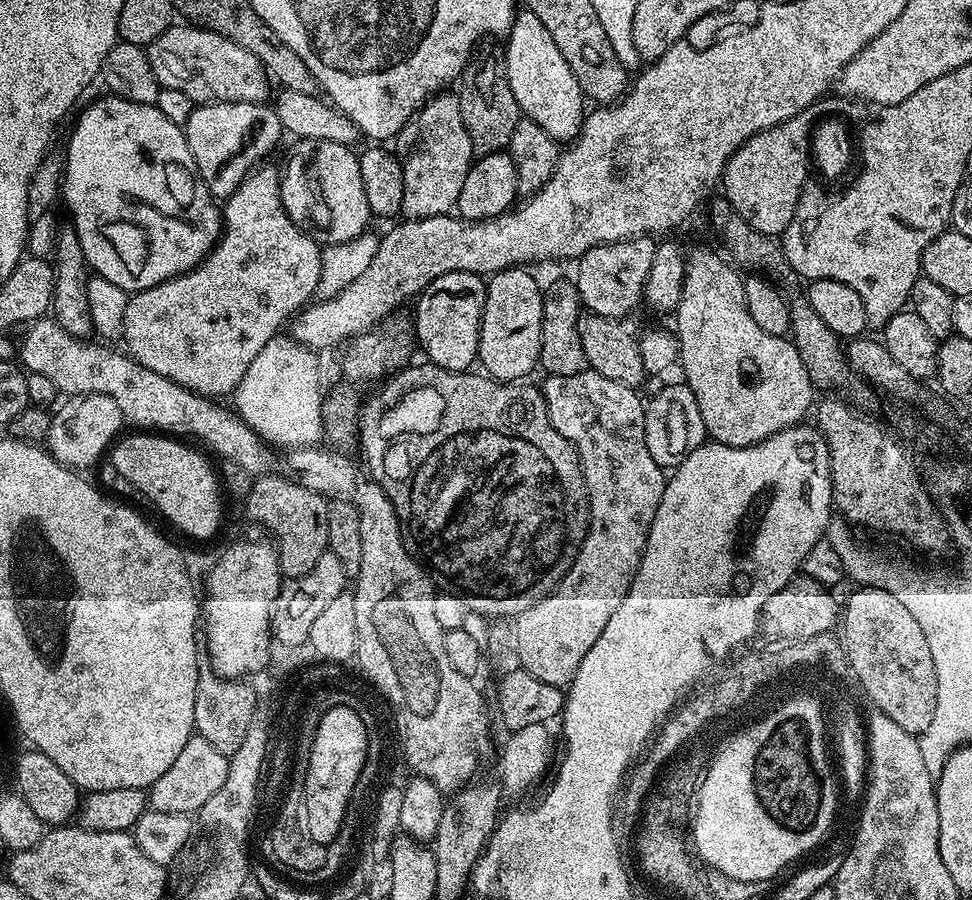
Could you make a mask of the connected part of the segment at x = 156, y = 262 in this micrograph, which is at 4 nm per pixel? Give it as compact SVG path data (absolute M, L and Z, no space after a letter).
M104 94L101 100L94 101L89 108L82 108L79 109L80 117L77 118L76 125L73 126L72 133L68 136L68 153L63 153L62 156L64 165L62 200L68 203L68 212L72 215L70 224L76 229L89 269L95 275L106 278L106 282L114 282L114 286L118 286L124 292L135 294L158 286L175 276L181 276L197 264L201 264L220 239L222 212L212 193L205 186L204 179L198 174L198 166L194 166L194 158L190 154L190 146L184 137L183 127L170 122L170 118L164 117L162 110L158 110L155 104L130 102L126 98L111 94Z

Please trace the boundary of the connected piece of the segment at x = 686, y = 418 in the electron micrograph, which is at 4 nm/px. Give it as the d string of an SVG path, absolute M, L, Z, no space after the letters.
M668 384L661 392L653 394L652 401L647 401L644 410L644 441L646 450L650 450L650 458L654 458L661 468L675 470L694 450L698 450L698 446L706 442L707 436L702 410L698 410L698 398L694 398L694 390L690 390L688 384Z

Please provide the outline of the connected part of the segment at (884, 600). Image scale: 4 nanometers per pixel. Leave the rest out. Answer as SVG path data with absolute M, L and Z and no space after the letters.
M860 586L845 599L842 604L842 641L852 663L852 676L855 683L862 689L863 695L872 699L871 707L875 711L886 714L893 722L898 722L902 730L919 734L930 726L934 719L934 706L938 698L938 674L934 670L934 657L930 654L930 642L926 642L926 634L922 634L922 626L898 602L894 594L885 588Z

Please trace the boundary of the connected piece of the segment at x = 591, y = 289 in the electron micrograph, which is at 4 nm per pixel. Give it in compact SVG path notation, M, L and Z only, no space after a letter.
M636 236L633 240L619 240L613 244L599 244L586 255L579 257L575 265L574 283L580 291L580 303L593 316L611 316L613 318L628 318L636 307L641 307L644 295L644 283L650 274L650 266L654 266L654 254L657 241L646 236Z

